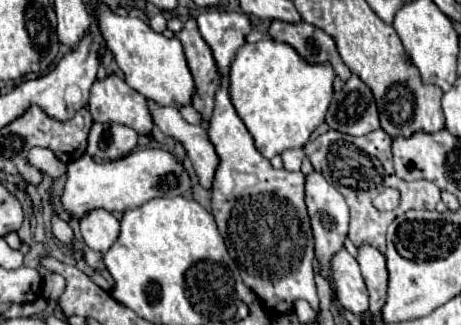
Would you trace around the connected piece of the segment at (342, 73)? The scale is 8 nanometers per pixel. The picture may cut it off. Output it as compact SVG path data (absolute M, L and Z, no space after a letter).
M273 21L269 27L269 35L279 43L291 45L303 57L303 61L307 61L311 65L329 63L343 81L347 81L351 77L351 71L343 65L343 61L337 53L335 41L319 27L309 25L305 21L301 21L301 23Z

